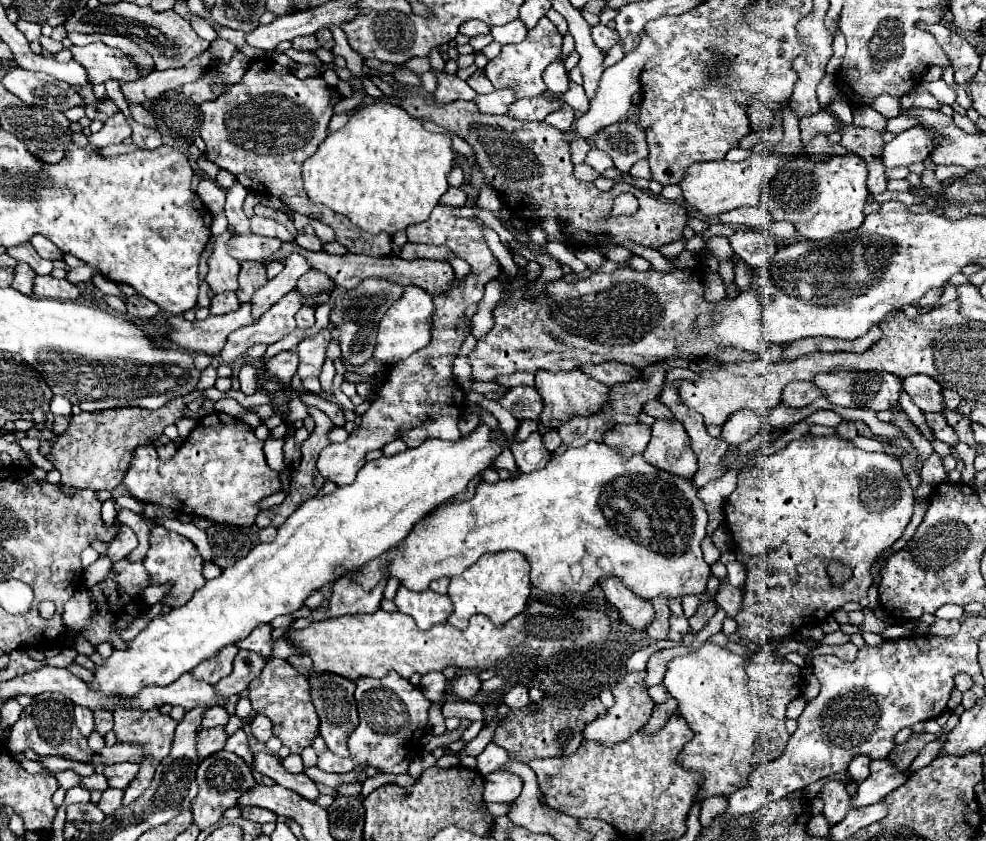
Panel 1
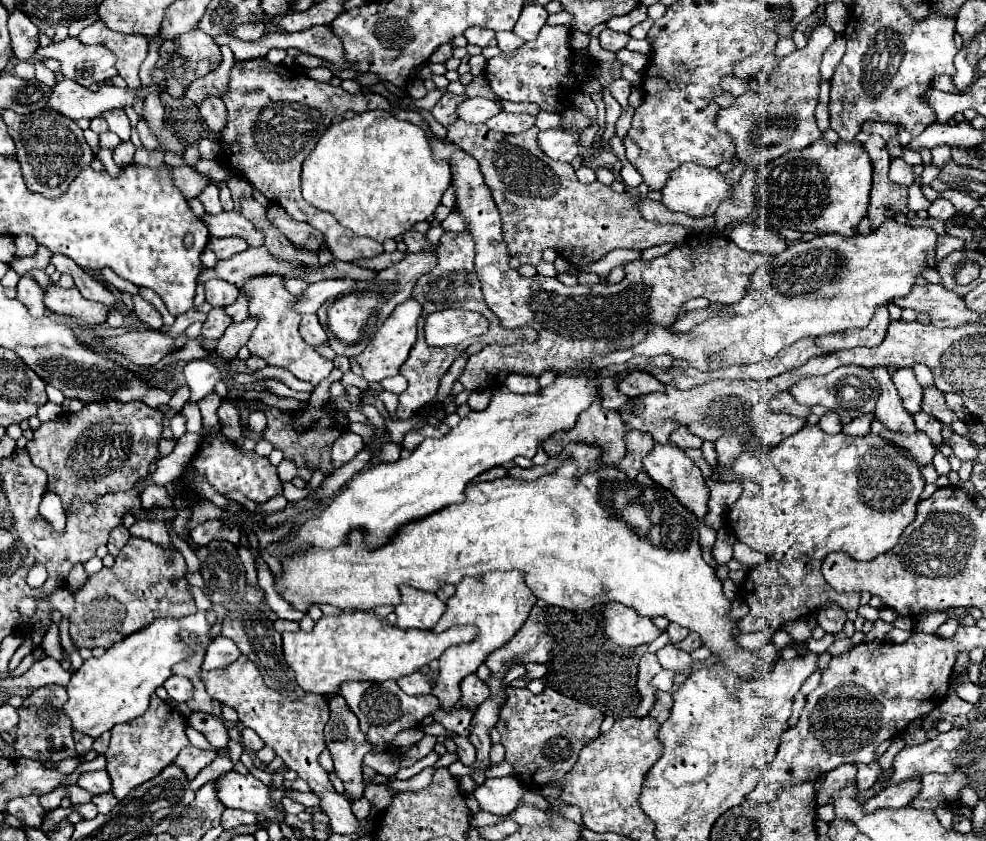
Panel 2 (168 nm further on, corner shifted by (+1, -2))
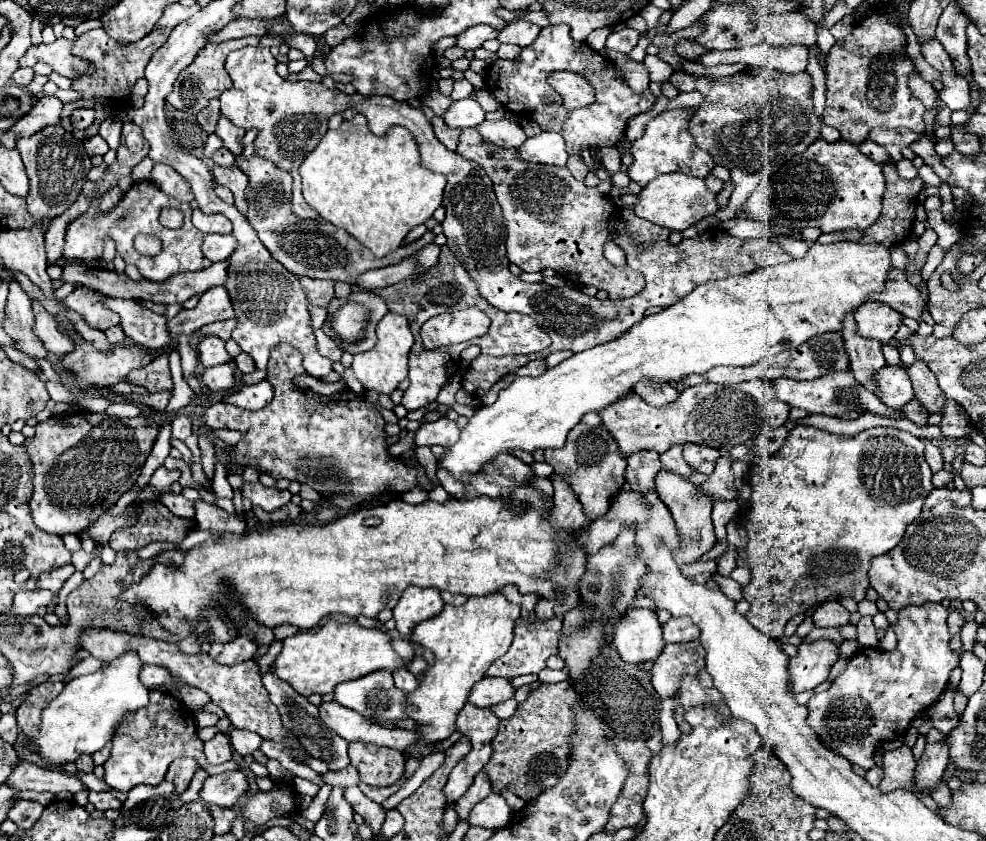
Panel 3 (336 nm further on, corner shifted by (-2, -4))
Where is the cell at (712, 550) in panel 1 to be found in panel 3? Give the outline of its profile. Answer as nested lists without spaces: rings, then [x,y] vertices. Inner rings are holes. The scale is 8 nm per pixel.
[[[786,426],[768,428],[756,438],[752,452],[754,456],[760,456],[752,462],[752,496],[750,508],[744,514],[744,526],[748,532],[746,562],[752,572],[752,580],[742,588],[742,596],[750,602],[750,610],[746,614],[748,622],[772,640],[780,640],[784,624],[796,614],[806,614],[826,600],[850,596],[860,602],[866,598],[866,590],[870,588],[870,560],[892,550],[902,540],[906,526],[920,516],[922,504],[934,488],[932,470],[924,460],[924,442],[910,432],[890,428],[870,428],[850,438],[818,432],[808,426],[796,426],[790,432]],[[758,464],[760,472],[756,470]],[[766,474],[772,478],[770,484],[766,484]],[[762,478],[764,484],[758,490],[760,496],[754,496],[754,486],[758,480],[762,482]],[[788,488],[790,500],[788,496],[778,496]]]

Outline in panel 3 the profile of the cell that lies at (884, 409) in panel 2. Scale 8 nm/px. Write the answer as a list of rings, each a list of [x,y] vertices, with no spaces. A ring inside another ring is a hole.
[[[848,316],[848,320],[844,320],[844,328],[840,332],[844,336],[854,378],[868,390],[876,392],[876,386],[870,382],[870,378],[874,376],[874,372],[886,366],[882,356],[882,344],[878,340],[868,340],[858,336],[854,316]]]

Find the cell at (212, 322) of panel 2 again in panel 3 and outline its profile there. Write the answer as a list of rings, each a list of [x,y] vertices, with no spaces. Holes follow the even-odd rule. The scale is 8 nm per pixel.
[[[206,336],[200,340],[198,344],[198,360],[204,368],[210,368],[210,366],[216,366],[216,364],[224,364],[224,362],[230,362],[232,356],[226,352],[224,348],[224,342],[220,338],[214,338],[214,336]]]

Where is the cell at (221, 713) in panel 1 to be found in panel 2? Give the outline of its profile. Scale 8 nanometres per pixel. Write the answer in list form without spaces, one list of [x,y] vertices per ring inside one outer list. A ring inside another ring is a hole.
[[[203,712],[191,714],[189,716],[189,726],[193,726],[197,732],[201,732],[211,742],[211,746],[215,746],[217,750],[225,748],[227,742],[229,742],[225,722],[215,718],[215,716],[211,716],[211,714],[203,714]]]

